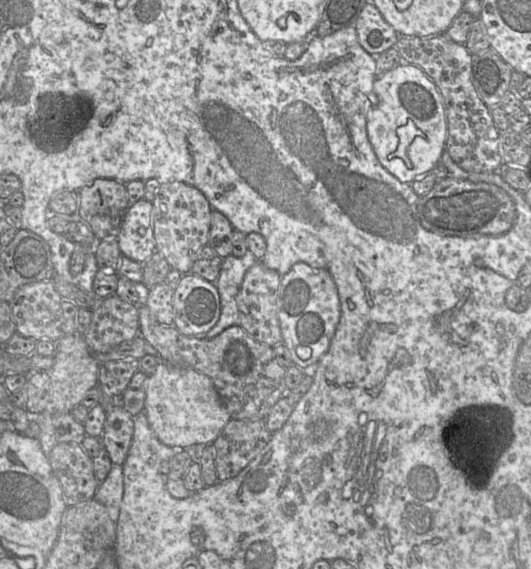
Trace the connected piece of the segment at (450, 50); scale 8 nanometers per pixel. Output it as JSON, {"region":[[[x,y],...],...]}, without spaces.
{"region":[[[445,34],[429,37],[399,36],[393,46],[402,61],[420,67],[435,83],[441,93],[446,110],[447,140],[446,150],[452,160],[463,170],[474,173],[497,172],[503,163],[500,149],[500,131],[497,129],[485,103],[479,97],[473,84],[472,55],[464,44],[457,43]]]}

